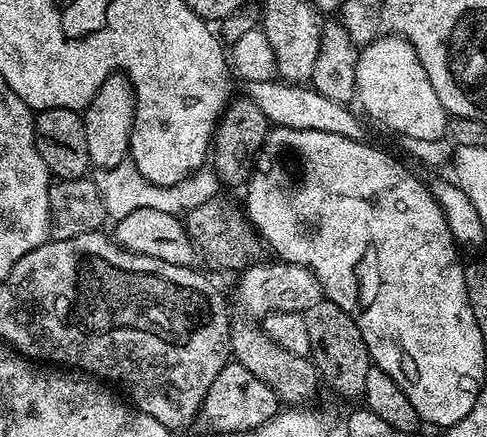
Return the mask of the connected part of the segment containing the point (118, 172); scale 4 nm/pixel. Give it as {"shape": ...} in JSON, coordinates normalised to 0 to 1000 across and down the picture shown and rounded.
{"shape":[[[255,368],[238,378],[230,389],[203,389],[191,405],[191,416],[209,449],[211,474],[218,476],[222,499],[228,506],[251,501],[267,492],[277,478],[314,476],[324,485],[339,485],[368,497],[380,485],[450,446],[456,419],[444,398],[444,389],[427,375],[413,380],[382,412],[368,416],[366,426],[320,426],[308,421],[287,394],[277,373]]]}

